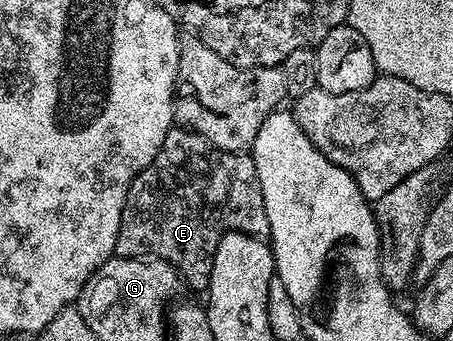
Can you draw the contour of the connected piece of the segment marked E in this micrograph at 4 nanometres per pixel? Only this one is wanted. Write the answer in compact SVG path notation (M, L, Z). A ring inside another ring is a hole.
M180 125L170 127L151 165L147 165L147 169L143 169L143 173L139 173L129 186L119 237L115 241L116 254L122 259L152 257L167 261L181 274L186 288L204 292L209 285L215 249L229 231L242 231L258 237L269 234L263 189L259 189L259 173L255 173L252 154L224 151L208 143L202 135L196 135Z

